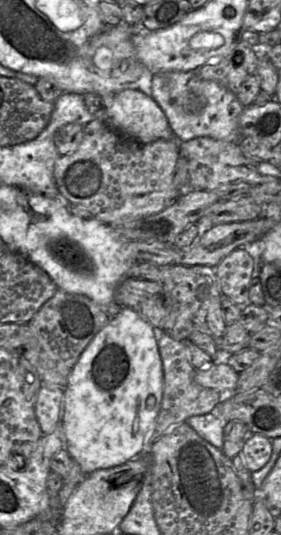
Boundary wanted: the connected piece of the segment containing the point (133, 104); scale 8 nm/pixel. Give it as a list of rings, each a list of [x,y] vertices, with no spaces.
[[[138,89],[122,90],[108,99],[106,119],[118,133],[140,143],[175,137],[159,105]]]

